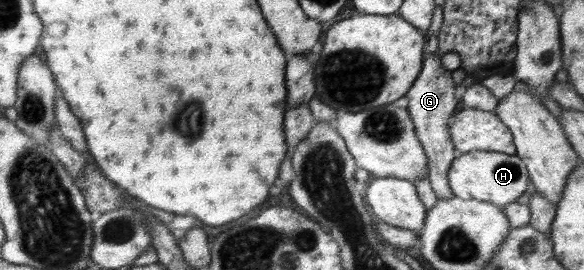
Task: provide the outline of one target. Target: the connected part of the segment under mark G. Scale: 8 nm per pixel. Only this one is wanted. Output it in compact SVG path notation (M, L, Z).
M429 53L423 60L423 67L413 86L405 95L409 106L406 111L414 121L417 139L424 148L428 158L428 177L437 199L453 199L454 195L449 187L447 173L455 160L455 151L449 134L449 122L455 115L457 99L455 97L455 84L451 79L452 71L441 67L441 53Z

